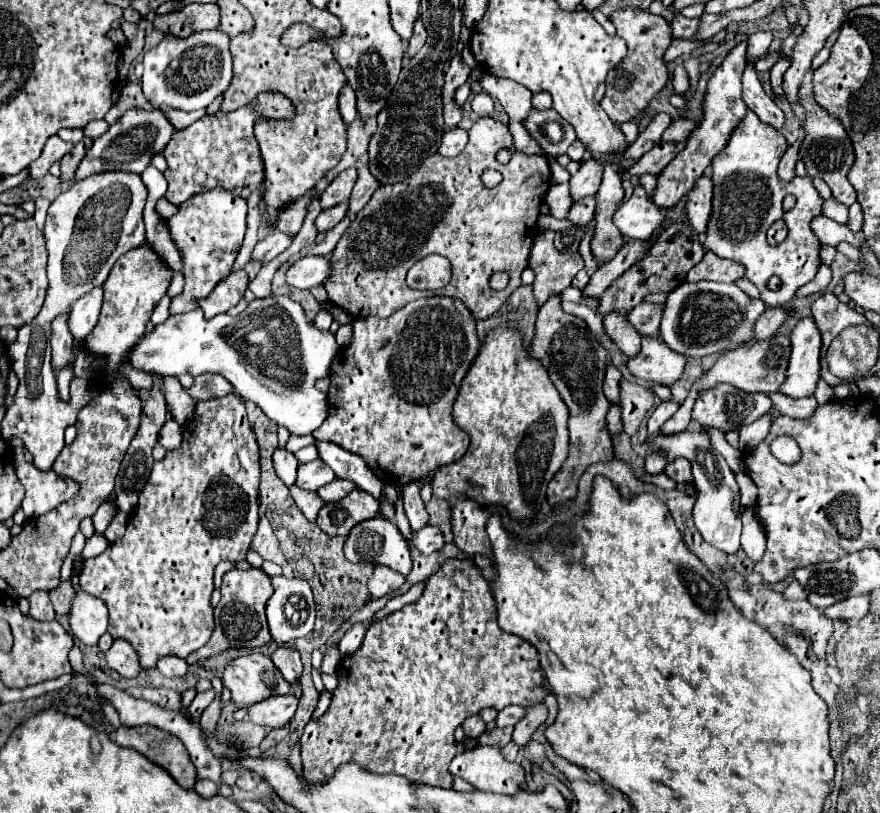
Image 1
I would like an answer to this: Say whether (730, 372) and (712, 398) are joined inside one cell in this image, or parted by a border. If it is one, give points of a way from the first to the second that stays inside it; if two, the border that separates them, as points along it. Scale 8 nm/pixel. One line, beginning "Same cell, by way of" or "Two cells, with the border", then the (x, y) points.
Two cells, with the border (700, 393), (700, 391), (711, 389), (714, 385), (724, 382), (731, 383), (738, 389), (748, 393), (762, 392), (768, 394)

